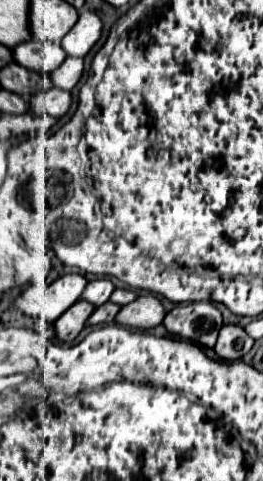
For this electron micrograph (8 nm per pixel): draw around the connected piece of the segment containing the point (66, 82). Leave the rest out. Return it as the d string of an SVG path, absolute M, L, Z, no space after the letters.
M68 58L60 68L52 72L52 82L56 88L62 90L74 90L74 86L80 82L84 70L84 58Z

